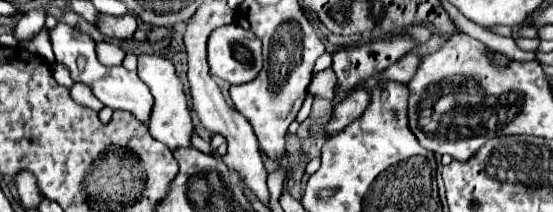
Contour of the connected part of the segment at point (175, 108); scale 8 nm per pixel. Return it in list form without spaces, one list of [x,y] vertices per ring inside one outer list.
[[[139,56],[139,64],[137,64],[137,74],[141,76],[141,80],[151,88],[151,94],[155,98],[153,104],[153,114],[149,118],[149,134],[153,138],[157,138],[159,142],[167,144],[171,150],[181,148],[181,146],[191,146],[189,138],[193,134],[193,124],[191,124],[191,116],[189,116],[189,108],[187,108],[187,100],[185,100],[185,92],[183,92],[183,84],[179,82],[179,78],[175,76],[175,68],[167,58],[161,56]]]

